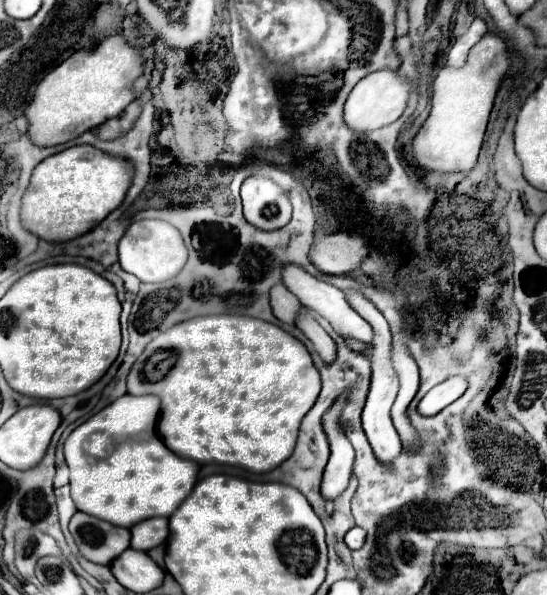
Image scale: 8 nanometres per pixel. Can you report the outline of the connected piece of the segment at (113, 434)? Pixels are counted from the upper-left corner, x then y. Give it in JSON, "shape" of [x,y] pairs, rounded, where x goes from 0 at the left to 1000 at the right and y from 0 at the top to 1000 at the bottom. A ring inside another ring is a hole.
{"shape":[[[225,664],[203,681],[148,711],[119,741],[119,771],[130,792],[130,835],[144,859],[177,872],[192,872],[218,886],[243,886],[261,872],[313,869],[316,859],[349,829],[364,782],[316,765],[283,728],[291,697],[291,671],[283,664]]]}

